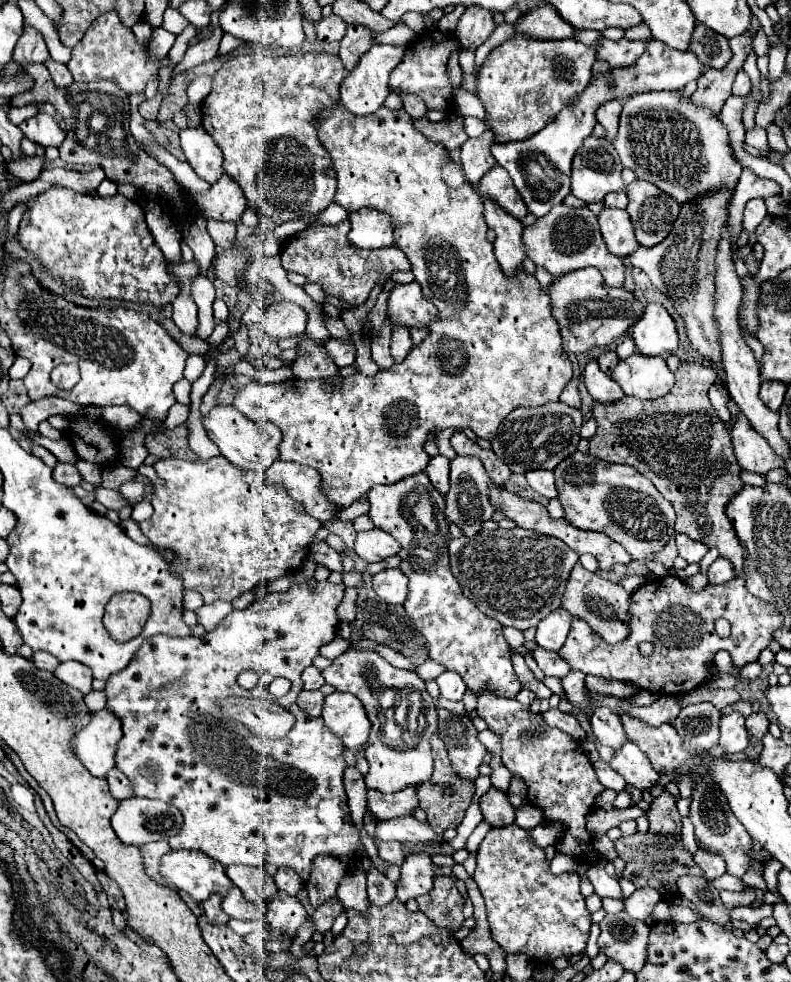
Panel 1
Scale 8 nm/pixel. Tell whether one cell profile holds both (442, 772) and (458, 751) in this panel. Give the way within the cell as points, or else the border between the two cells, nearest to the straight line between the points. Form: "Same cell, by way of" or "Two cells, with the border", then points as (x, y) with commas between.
Two cells, with the border (438, 734), (441, 741), (446, 745), (448, 758), (455, 775), (464, 780), (475, 782)

